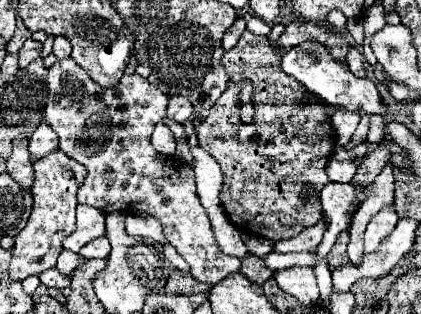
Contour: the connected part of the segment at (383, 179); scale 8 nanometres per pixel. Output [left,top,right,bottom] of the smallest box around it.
[349,165,395,263]

